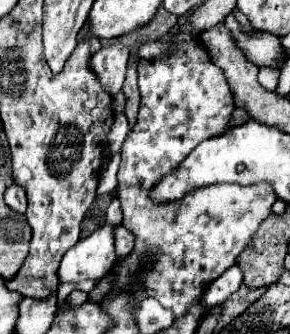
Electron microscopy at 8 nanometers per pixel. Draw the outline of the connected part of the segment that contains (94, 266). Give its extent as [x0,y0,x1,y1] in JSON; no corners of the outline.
[59,223,117,283]

